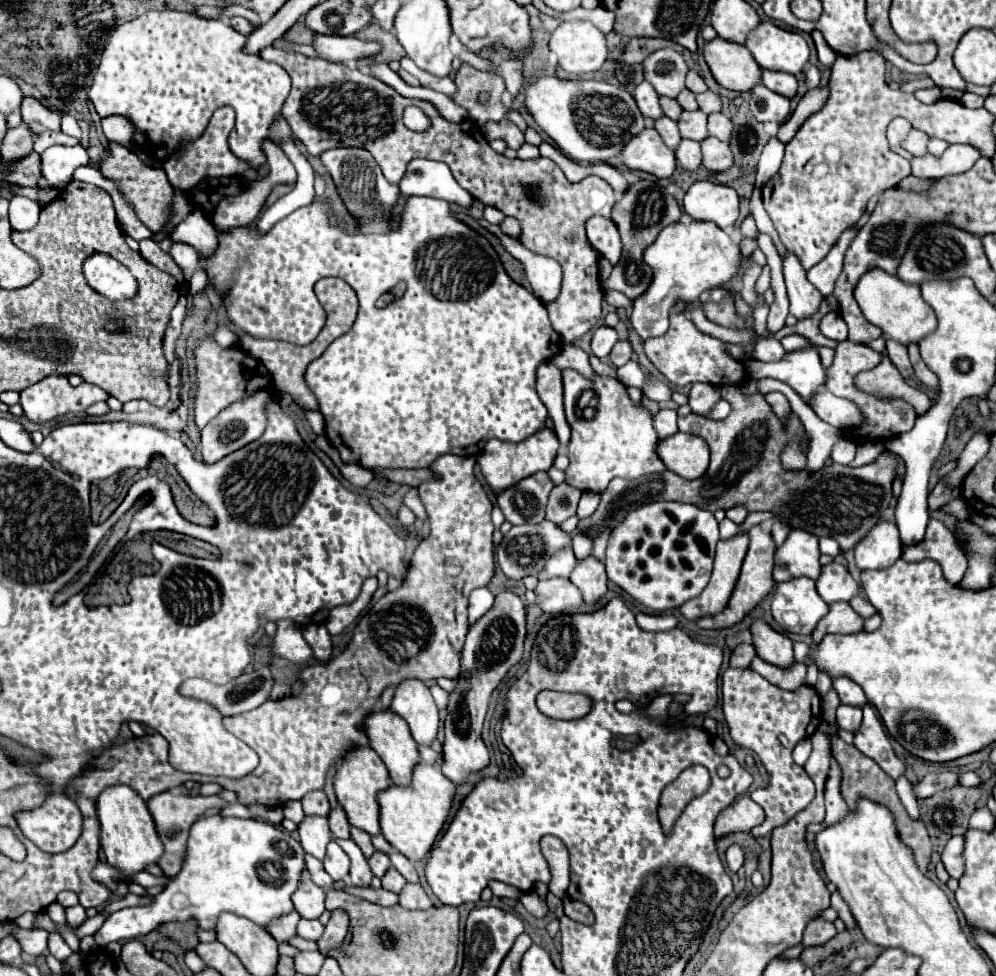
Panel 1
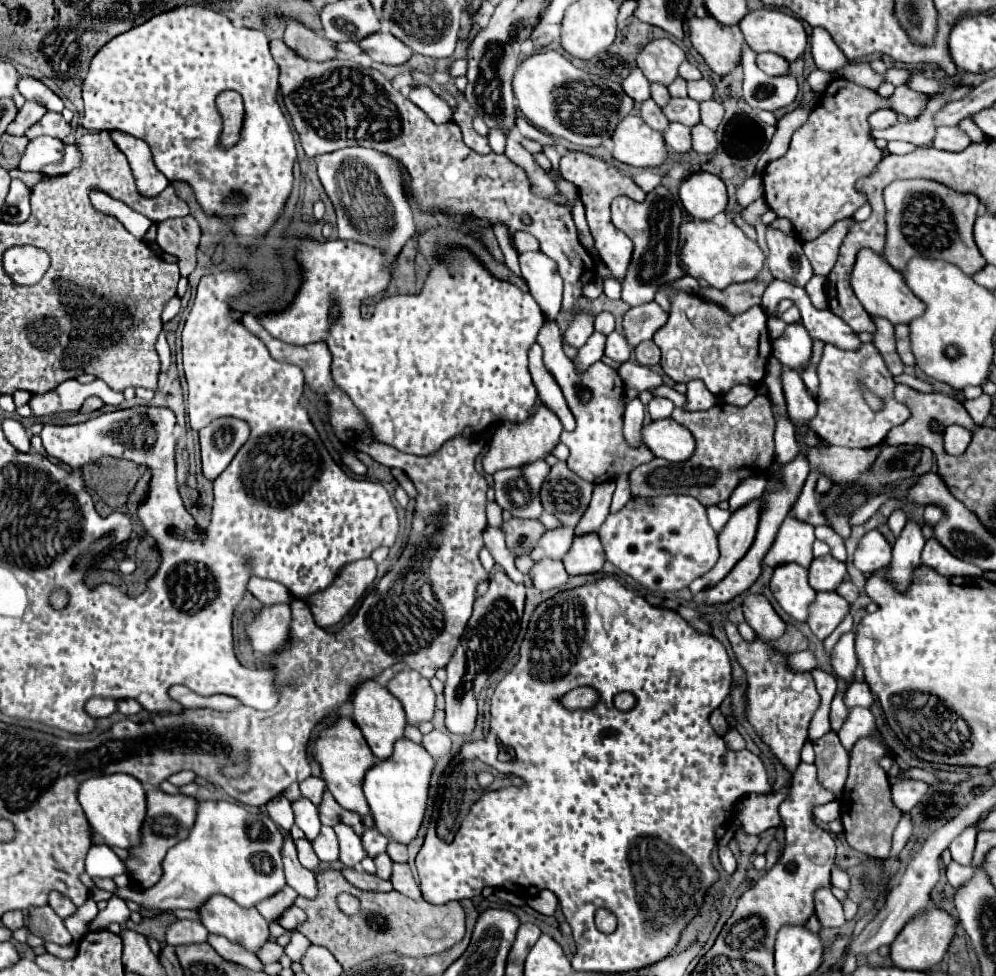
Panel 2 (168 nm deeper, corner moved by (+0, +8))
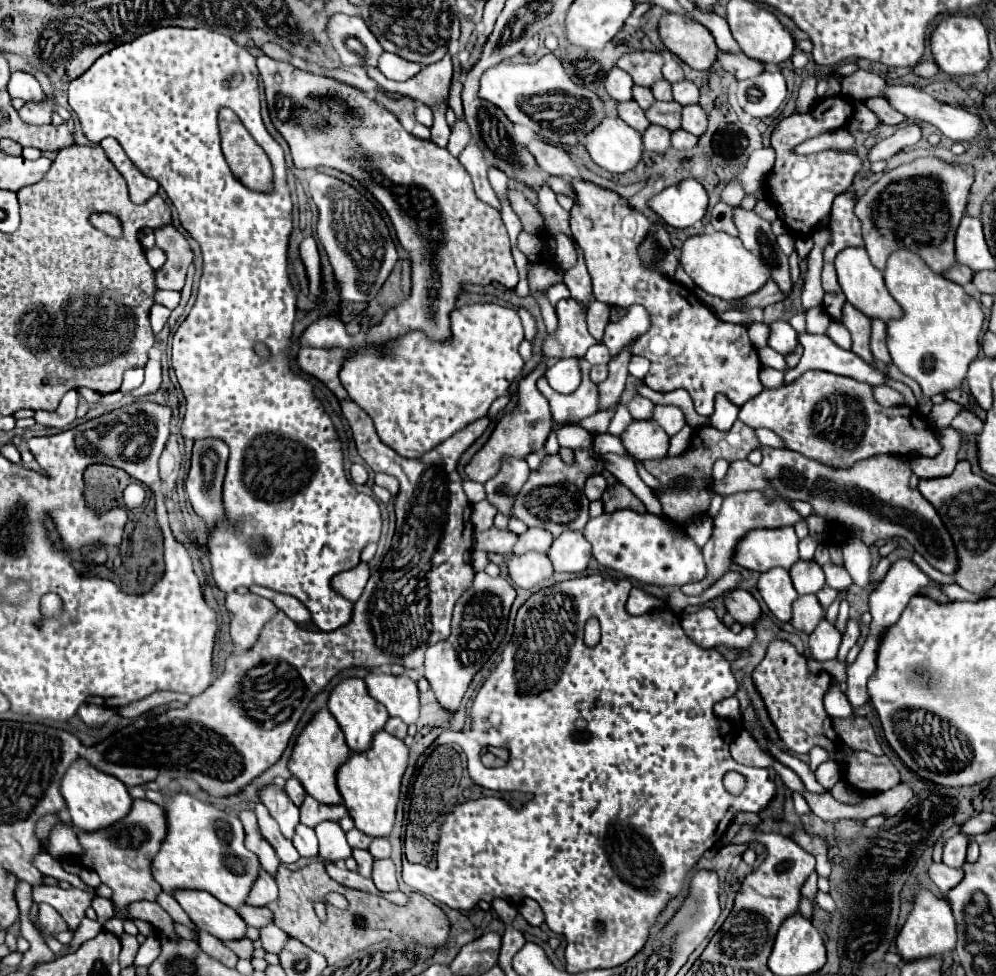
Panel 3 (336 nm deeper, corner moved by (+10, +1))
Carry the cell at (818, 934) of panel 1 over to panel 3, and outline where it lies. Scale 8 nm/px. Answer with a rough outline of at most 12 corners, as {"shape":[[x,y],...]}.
{"shape":[[813,873],[801,895],[817,905],[817,873]]}

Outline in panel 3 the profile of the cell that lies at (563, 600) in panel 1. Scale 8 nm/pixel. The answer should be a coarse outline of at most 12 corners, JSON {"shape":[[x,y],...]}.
{"shape":[[543,553],[509,557],[511,581],[541,589],[553,581],[553,565]]}

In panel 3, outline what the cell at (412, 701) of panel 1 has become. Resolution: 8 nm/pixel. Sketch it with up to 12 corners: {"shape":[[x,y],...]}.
{"shape":[[371,671],[369,695],[391,717],[419,717],[417,683],[407,675]]}

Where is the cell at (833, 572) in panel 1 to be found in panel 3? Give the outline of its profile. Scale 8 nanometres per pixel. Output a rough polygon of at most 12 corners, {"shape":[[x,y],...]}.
{"shape":[[799,559],[791,579],[799,595],[825,587],[825,573],[815,561]]}

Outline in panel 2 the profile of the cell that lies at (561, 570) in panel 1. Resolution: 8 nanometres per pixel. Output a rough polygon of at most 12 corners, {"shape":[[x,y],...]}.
{"shape":[[557,526],[529,552],[561,560],[573,542],[573,528]]}

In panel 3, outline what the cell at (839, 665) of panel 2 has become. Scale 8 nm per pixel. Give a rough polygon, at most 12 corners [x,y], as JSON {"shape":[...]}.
{"shape":[[823,619],[809,637],[817,661],[835,659],[841,635]]}

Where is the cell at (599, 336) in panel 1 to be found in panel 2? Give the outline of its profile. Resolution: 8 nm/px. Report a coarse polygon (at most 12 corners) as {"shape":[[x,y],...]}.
{"shape":[[595,334],[579,348],[573,364],[583,374],[601,360],[605,334]]}

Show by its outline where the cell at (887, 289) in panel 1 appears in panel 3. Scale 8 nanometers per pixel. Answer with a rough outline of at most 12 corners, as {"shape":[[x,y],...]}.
{"shape":[[861,247],[835,259],[847,301],[869,319],[891,321],[903,309]]}

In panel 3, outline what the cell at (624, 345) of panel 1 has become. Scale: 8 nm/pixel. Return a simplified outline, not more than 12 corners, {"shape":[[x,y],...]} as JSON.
{"shape":[[605,343],[593,345],[585,359],[591,365],[601,365],[611,359]]}

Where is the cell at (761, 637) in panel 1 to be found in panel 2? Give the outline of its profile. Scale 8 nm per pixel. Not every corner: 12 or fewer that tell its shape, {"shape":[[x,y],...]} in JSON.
{"shape":[[761,594],[743,600],[747,624],[765,640],[785,632],[785,622]]}

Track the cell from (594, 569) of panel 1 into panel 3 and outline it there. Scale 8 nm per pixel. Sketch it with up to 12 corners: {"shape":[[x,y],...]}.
{"shape":[[563,531],[549,549],[553,569],[581,573],[591,543],[581,531]]}

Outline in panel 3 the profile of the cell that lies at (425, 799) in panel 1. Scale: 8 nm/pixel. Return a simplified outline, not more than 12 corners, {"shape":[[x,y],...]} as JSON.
{"shape":[[379,731],[339,767],[355,827],[389,837],[409,765],[403,741]]}

